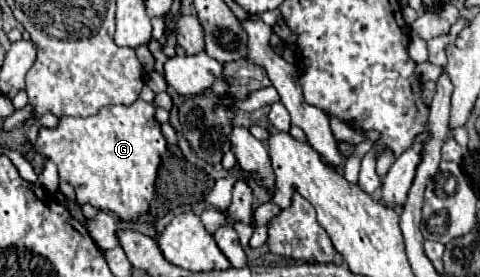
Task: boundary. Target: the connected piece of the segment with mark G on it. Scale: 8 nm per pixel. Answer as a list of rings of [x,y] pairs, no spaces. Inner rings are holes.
[[[136,99],[132,105],[108,105],[92,117],[62,117],[56,129],[40,129],[36,151],[58,165],[60,181],[66,181],[76,191],[76,203],[90,203],[96,209],[110,209],[122,221],[130,221],[136,215],[144,215],[154,197],[154,179],[160,165],[160,155],[166,151],[166,137],[160,123],[154,117],[156,107],[144,99]]]

